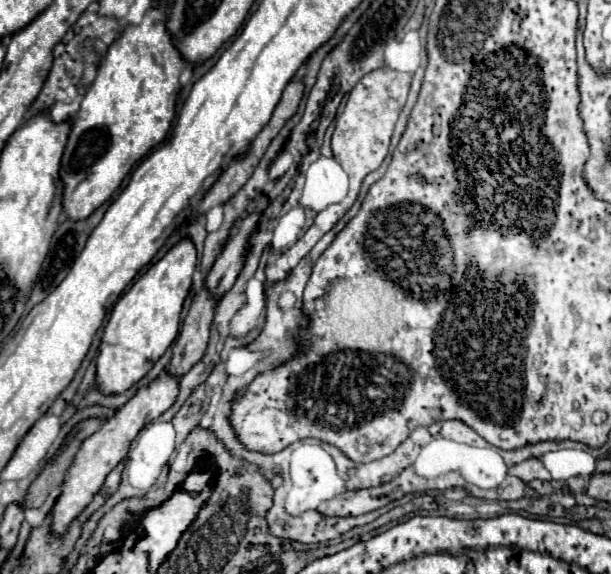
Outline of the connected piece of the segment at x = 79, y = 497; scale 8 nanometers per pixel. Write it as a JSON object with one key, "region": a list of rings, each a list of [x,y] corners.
{"region":[[[162,375],[158,379],[158,383],[150,385],[150,387],[142,387],[120,411],[114,413],[114,417],[106,419],[102,423],[102,427],[90,435],[80,451],[76,453],[62,485],[60,485],[60,493],[50,509],[50,515],[52,515],[52,523],[50,523],[50,531],[56,533],[56,535],[66,535],[70,523],[84,511],[84,507],[94,499],[94,495],[100,491],[106,475],[128,455],[128,449],[130,449],[130,443],[134,441],[134,437],[138,435],[138,431],[152,423],[154,419],[158,419],[176,399],[178,395],[178,383],[180,379],[178,377],[172,377],[172,375]]]}

